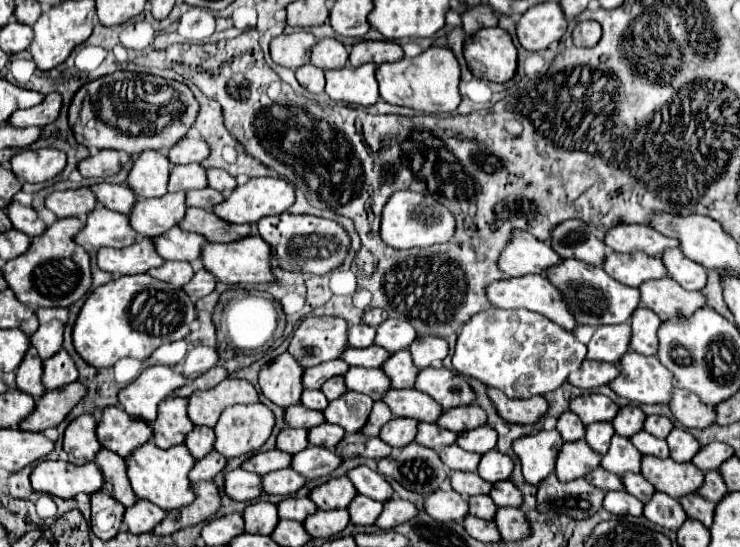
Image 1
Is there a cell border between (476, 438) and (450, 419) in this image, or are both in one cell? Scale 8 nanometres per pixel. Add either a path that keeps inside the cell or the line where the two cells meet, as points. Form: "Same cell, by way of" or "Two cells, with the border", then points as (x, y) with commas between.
Two cells, with the border (458, 434), (464, 433), (465, 431), (470, 431), (471, 429), (478, 429), (479, 427), (482, 427), (483, 425), (487, 424)

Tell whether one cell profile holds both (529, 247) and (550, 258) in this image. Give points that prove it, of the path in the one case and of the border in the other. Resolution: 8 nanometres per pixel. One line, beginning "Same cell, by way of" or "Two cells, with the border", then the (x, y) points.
Same cell, by way of (540, 247)

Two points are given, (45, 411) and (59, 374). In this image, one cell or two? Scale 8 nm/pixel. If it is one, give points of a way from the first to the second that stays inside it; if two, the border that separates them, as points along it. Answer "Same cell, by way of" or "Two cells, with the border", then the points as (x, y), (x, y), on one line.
Two cells, with the border (48, 390), (54, 391), (55, 389), (62, 389), (63, 387), (65, 387), (65, 385), (70, 385), (71, 383), (74, 383), (75, 381), (79, 380)

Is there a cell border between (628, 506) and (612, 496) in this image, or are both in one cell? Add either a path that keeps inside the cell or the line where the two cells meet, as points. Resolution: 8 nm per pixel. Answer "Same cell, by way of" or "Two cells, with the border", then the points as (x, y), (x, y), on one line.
Same cell, by way of (620, 502)

